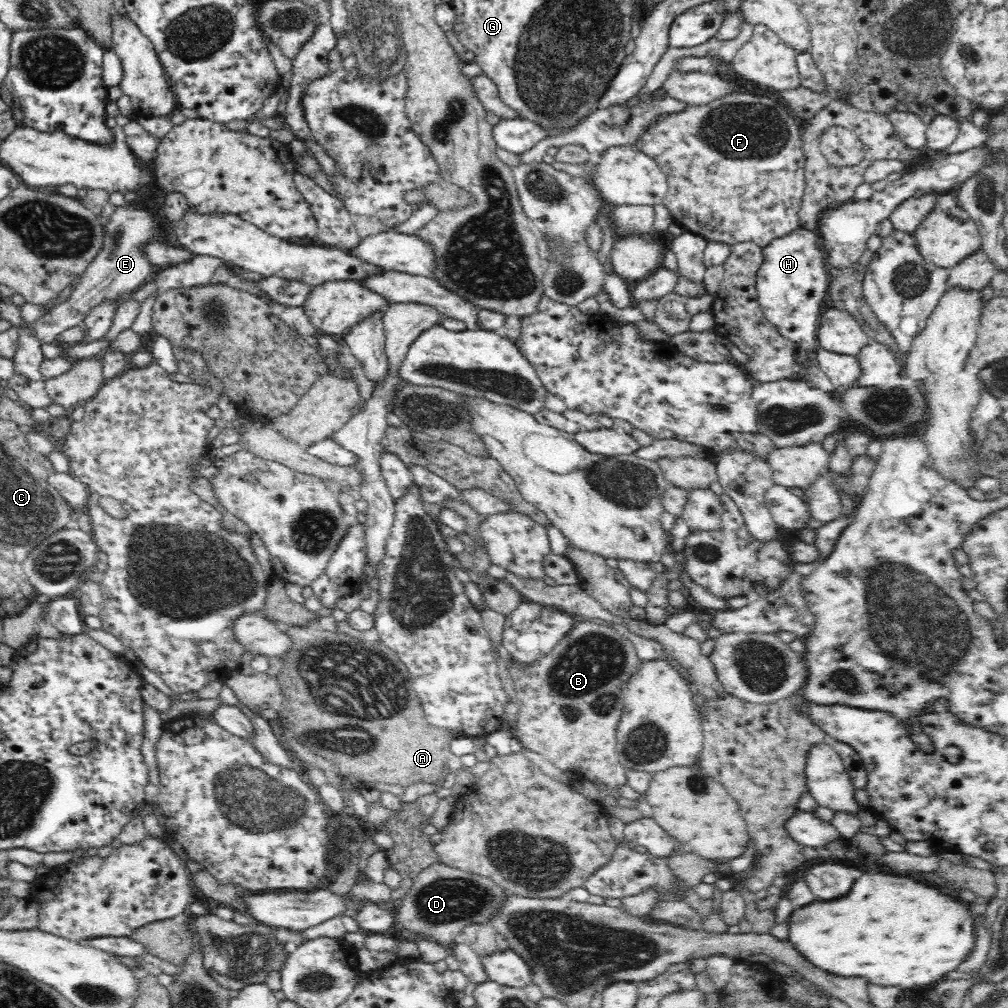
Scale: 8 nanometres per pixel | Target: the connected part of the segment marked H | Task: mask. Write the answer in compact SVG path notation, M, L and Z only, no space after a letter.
M802 226L786 236L772 240L768 246L763 247L765 258L756 276L758 301L766 318L779 329L781 336L812 355L818 349L820 308L829 289L824 254L816 240L818 236L814 230Z

